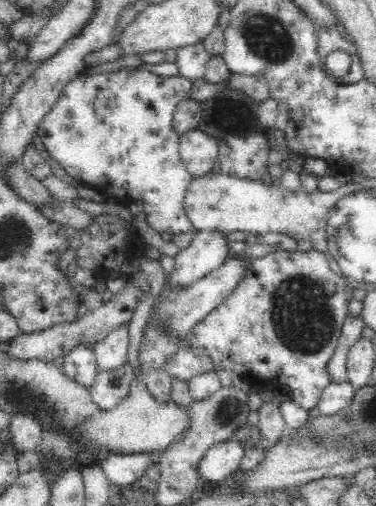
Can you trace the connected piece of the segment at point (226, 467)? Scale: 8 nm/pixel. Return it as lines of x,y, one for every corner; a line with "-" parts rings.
229,439
214,444
198,464
198,473
203,484
214,484
228,478
239,468
244,454
246,454
246,447
240,440

